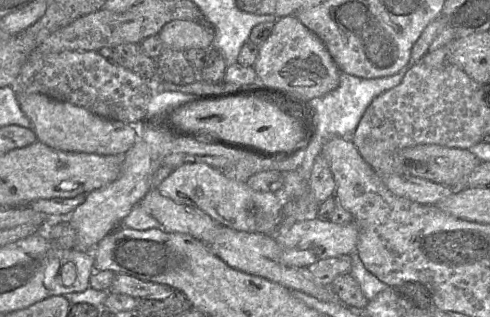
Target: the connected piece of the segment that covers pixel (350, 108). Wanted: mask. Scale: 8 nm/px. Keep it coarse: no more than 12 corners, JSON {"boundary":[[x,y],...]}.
{"boundary":[[341,71],[338,87],[312,100],[316,136],[351,139],[372,100],[397,86],[388,77]]}

